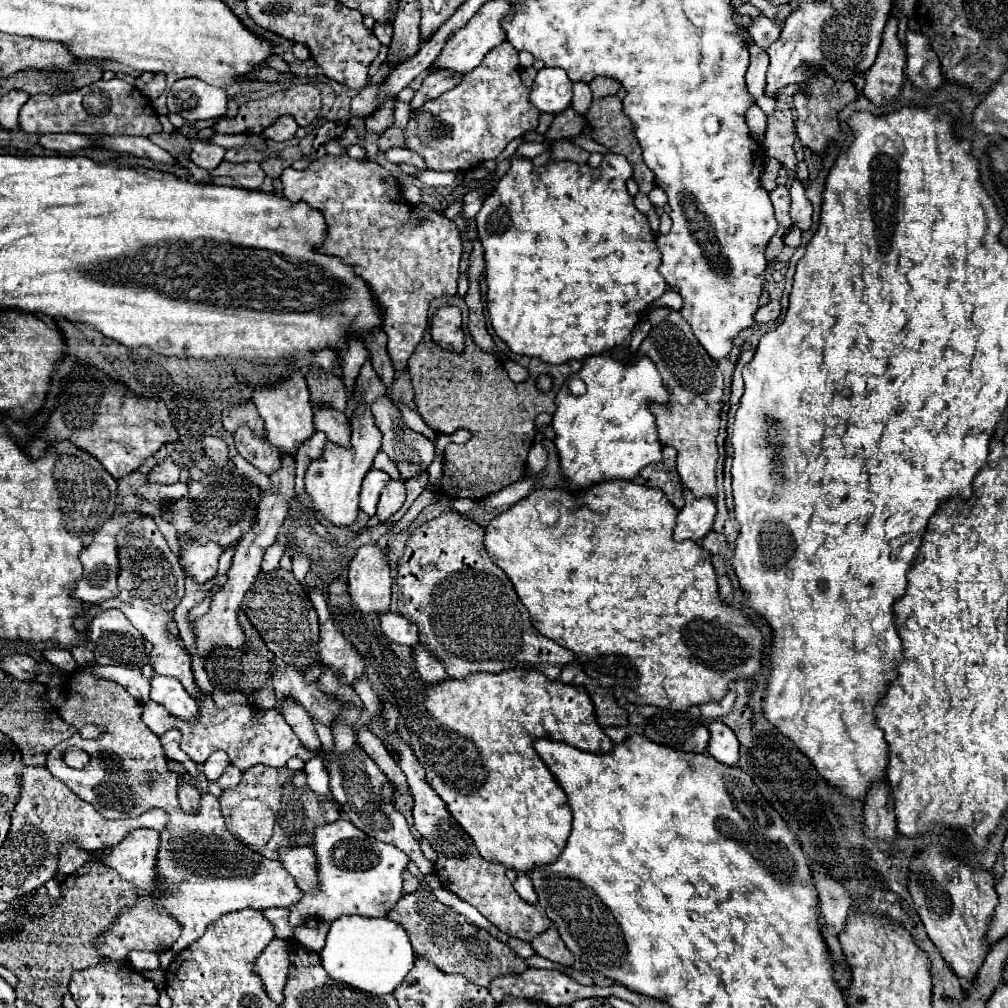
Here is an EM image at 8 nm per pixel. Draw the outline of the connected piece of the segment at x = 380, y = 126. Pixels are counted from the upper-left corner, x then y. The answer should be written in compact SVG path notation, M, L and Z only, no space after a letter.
M386 99L386 103L382 103L382 107L378 107L372 115L368 115L364 119L364 125L370 133L382 135L382 131L386 127L390 127L392 123L392 113L394 113L394 99Z

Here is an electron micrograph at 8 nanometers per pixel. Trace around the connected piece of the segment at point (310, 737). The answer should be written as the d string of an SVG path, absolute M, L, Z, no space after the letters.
M286 703L286 707L282 707L282 717L286 719L286 723L292 727L292 731L298 735L298 739L310 751L320 749L320 739L318 739L316 729L310 721L310 715L306 713L304 707L298 707L298 703Z

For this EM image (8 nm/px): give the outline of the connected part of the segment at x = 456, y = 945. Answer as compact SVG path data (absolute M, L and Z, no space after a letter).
M428 889L404 895L398 905L394 905L394 911L390 911L388 917L406 929L416 957L428 959L440 971L464 975L466 979L470 979L470 983L486 987L494 977L500 977L504 973L522 973L528 969L526 961L518 957L506 943L494 939L486 929L480 931L476 925L468 923L464 915L436 901L436 897Z

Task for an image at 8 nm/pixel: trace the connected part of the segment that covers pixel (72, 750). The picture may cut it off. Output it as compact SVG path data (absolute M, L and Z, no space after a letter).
M68 747L68 749L64 751L64 761L66 761L68 767L82 769L82 767L86 767L86 763L88 763L88 753L84 753L84 751L78 749L78 747Z

